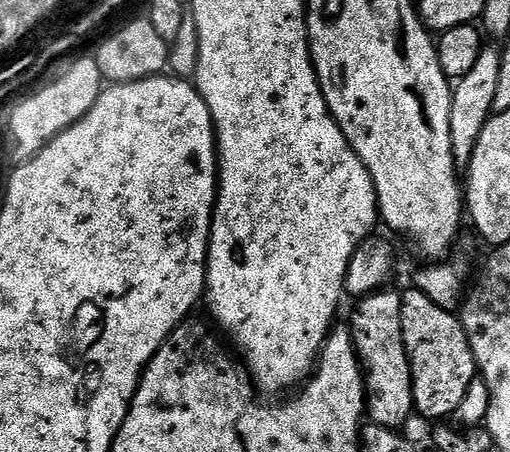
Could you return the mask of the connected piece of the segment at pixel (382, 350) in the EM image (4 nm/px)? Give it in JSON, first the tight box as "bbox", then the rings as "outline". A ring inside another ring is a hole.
{"bbox":[351,287,414,430],"outline":[[[393,287],[378,289],[376,293],[369,293],[365,297],[360,298],[356,302],[357,305],[353,309],[353,325],[351,324],[351,332],[353,335],[353,346],[357,349],[357,355],[361,358],[361,367],[365,372],[365,399],[367,402],[367,417],[372,424],[382,425],[388,429],[400,430],[401,424],[408,419],[409,416],[414,416],[413,408],[413,376],[411,375],[411,367],[409,366],[409,356],[405,350],[403,343],[403,323],[401,322],[401,293],[398,290],[393,290]]]}

